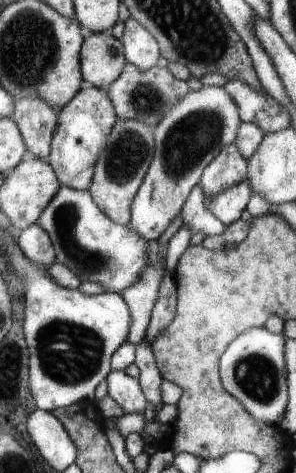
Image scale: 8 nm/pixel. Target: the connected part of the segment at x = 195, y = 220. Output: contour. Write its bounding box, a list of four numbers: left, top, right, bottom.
[182,183,224,237]

